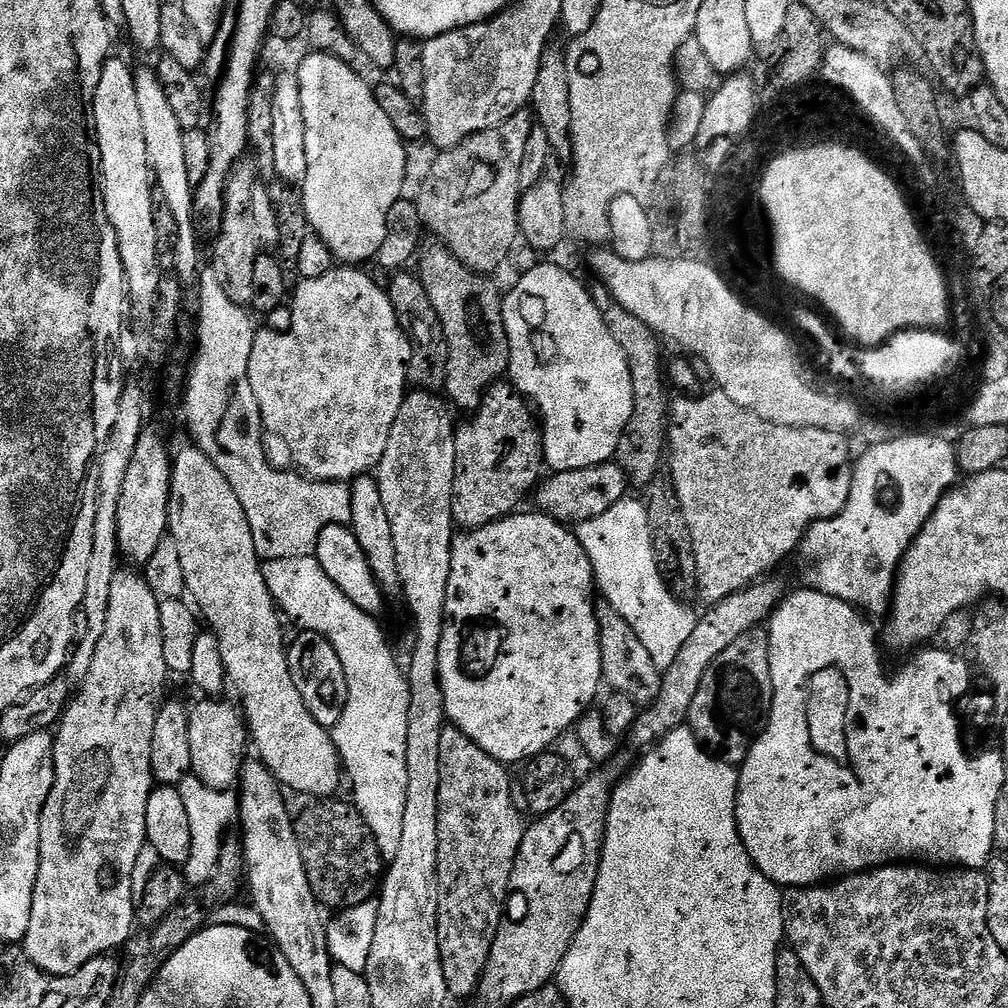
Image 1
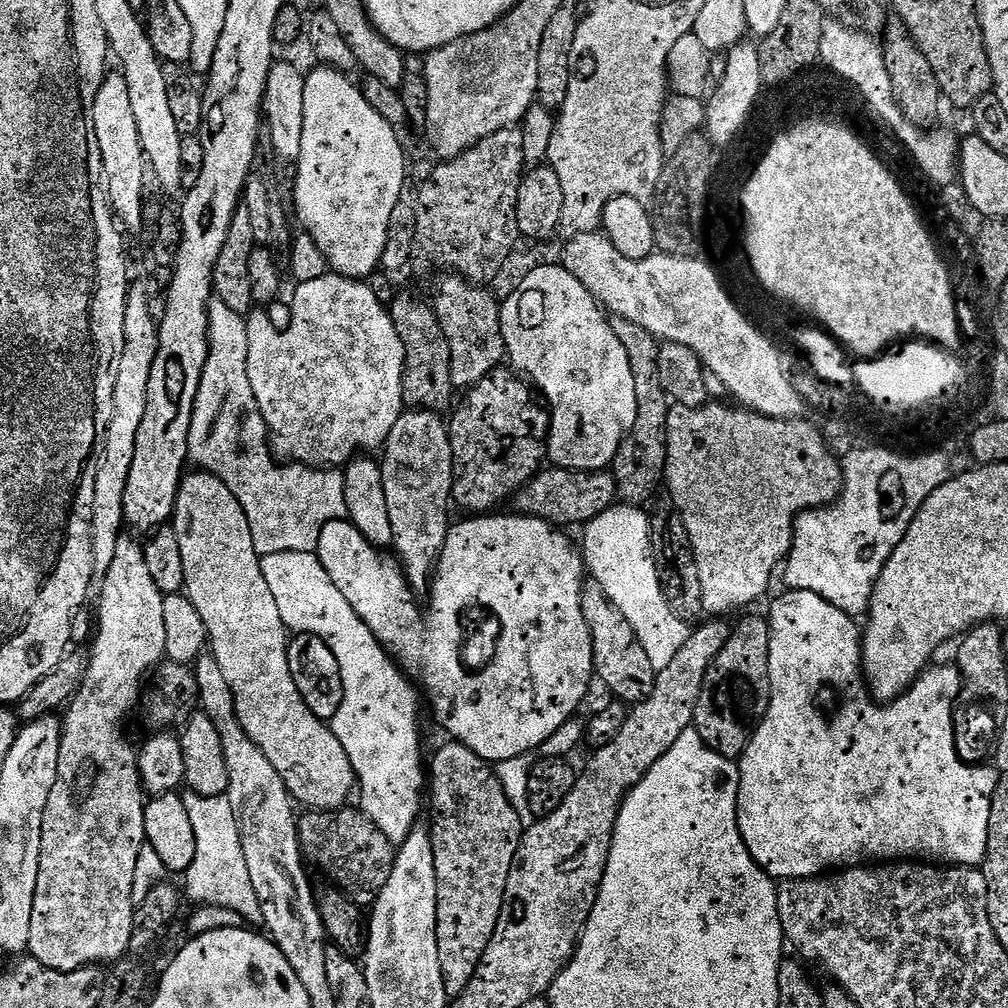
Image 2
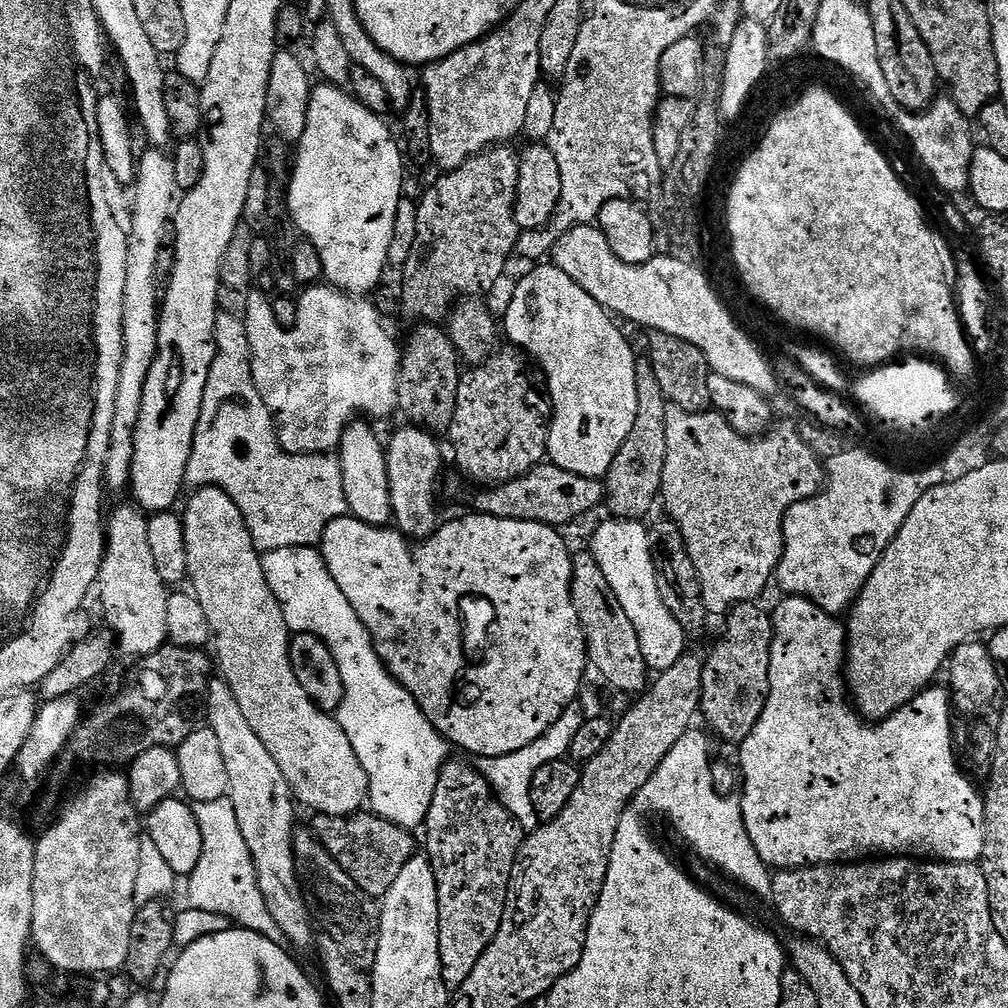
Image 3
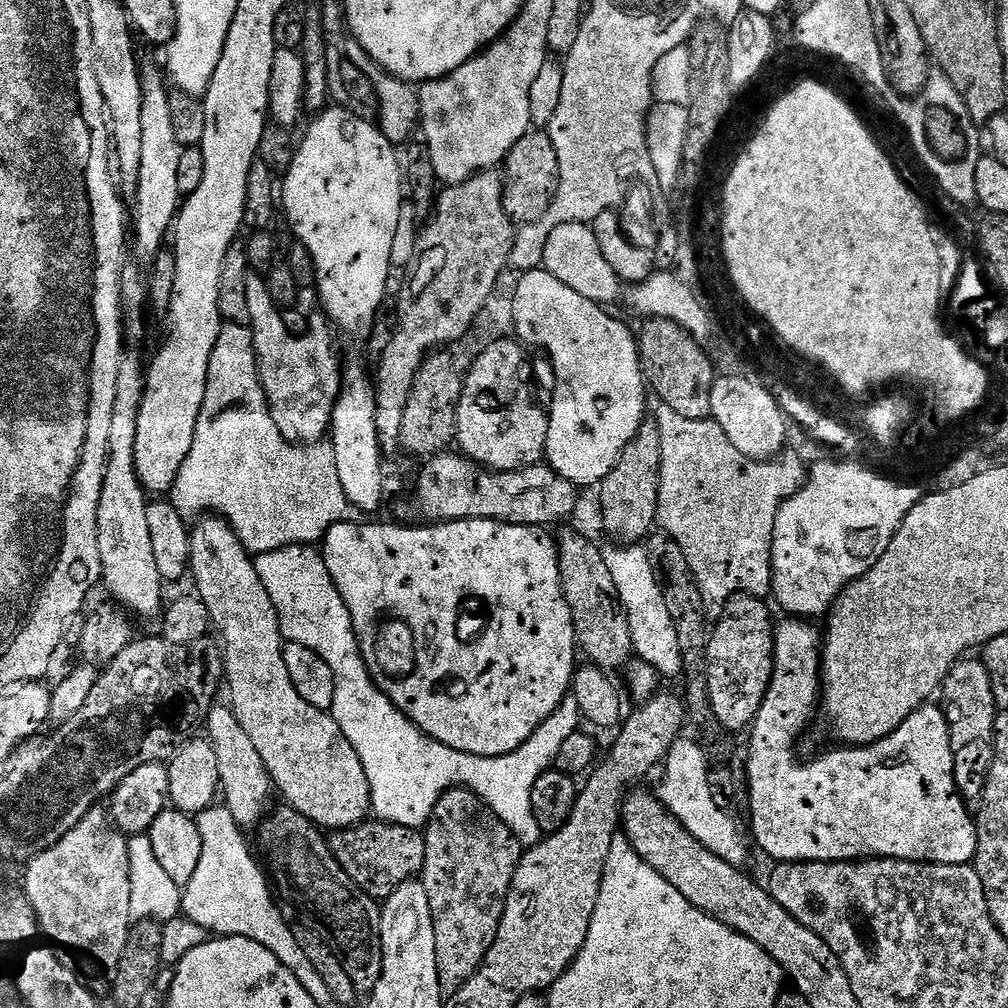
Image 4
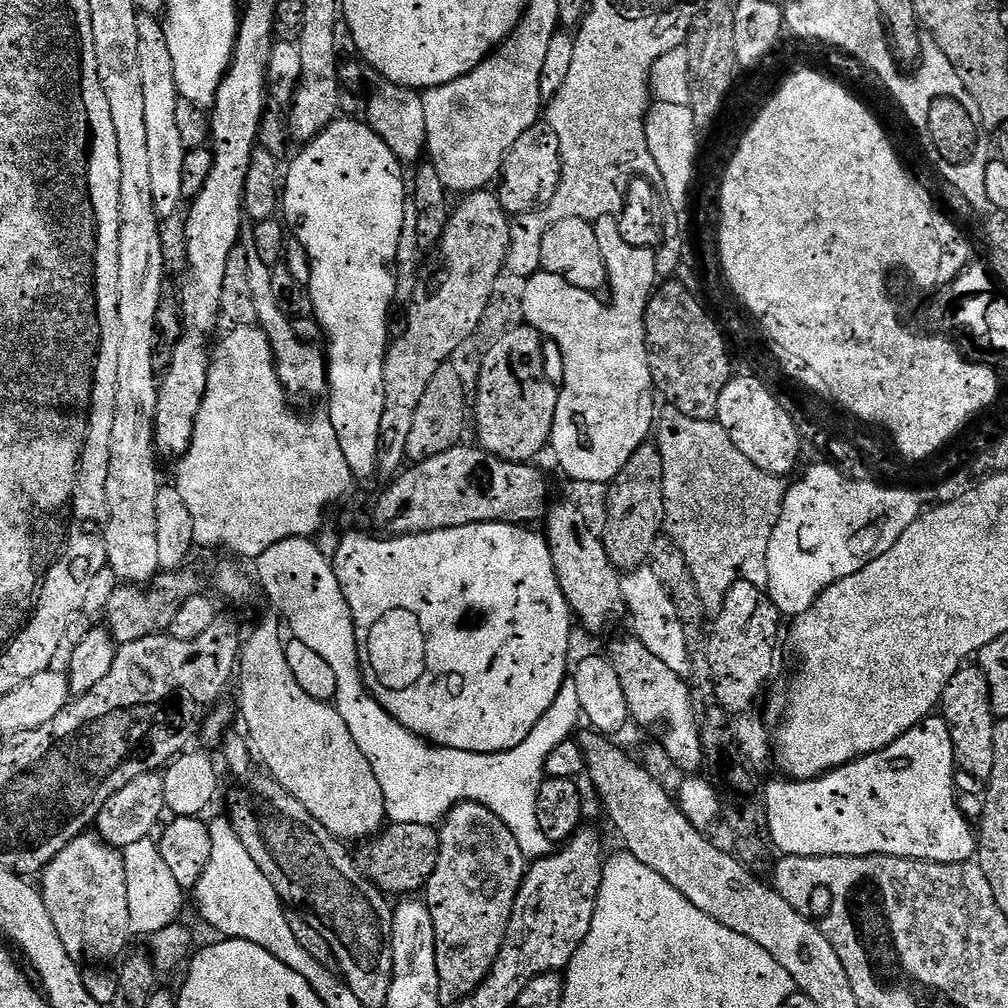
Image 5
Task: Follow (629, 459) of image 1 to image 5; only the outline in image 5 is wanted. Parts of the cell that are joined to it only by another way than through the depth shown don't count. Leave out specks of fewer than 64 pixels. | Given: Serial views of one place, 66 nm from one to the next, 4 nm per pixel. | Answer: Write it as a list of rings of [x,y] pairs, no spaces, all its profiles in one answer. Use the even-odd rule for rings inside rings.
[[[645,442],[641,448],[634,450],[630,462],[622,466],[622,470],[607,485],[608,501],[604,504],[606,512],[606,528],[602,531],[604,549],[610,558],[610,562],[617,570],[631,570],[641,567],[647,561],[650,554],[650,546],[656,541],[656,537],[662,532],[662,512],[664,495],[662,494],[662,460],[660,449],[655,443]]]

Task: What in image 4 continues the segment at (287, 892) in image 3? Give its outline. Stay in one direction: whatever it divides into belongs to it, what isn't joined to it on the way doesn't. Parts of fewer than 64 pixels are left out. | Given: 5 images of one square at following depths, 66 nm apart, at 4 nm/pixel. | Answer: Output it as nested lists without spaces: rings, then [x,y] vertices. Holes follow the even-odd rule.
[[[228,706],[220,707],[213,707],[212,713],[208,716],[206,736],[212,741],[214,754],[218,754],[222,796],[223,799],[224,796],[228,799],[225,800],[226,806],[240,823],[241,829],[249,830],[248,828],[254,827],[260,819],[263,821],[269,815],[273,807],[274,783],[271,773],[267,770],[266,762],[262,760],[262,754],[258,752],[258,746],[254,746],[253,739],[244,729],[235,711]]]

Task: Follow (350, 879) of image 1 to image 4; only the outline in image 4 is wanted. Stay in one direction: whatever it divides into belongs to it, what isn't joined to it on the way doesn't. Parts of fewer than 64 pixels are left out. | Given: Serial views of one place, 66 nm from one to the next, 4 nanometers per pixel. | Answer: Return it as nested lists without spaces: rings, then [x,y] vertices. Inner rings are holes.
[[[372,818],[365,823],[355,824],[353,828],[335,829],[327,837],[327,841],[342,870],[346,870],[346,874],[354,878],[357,886],[365,888],[377,902],[387,900],[390,894],[394,894],[394,890],[398,890],[398,886],[417,879],[424,870],[424,832],[415,828],[385,824],[379,818]]]

